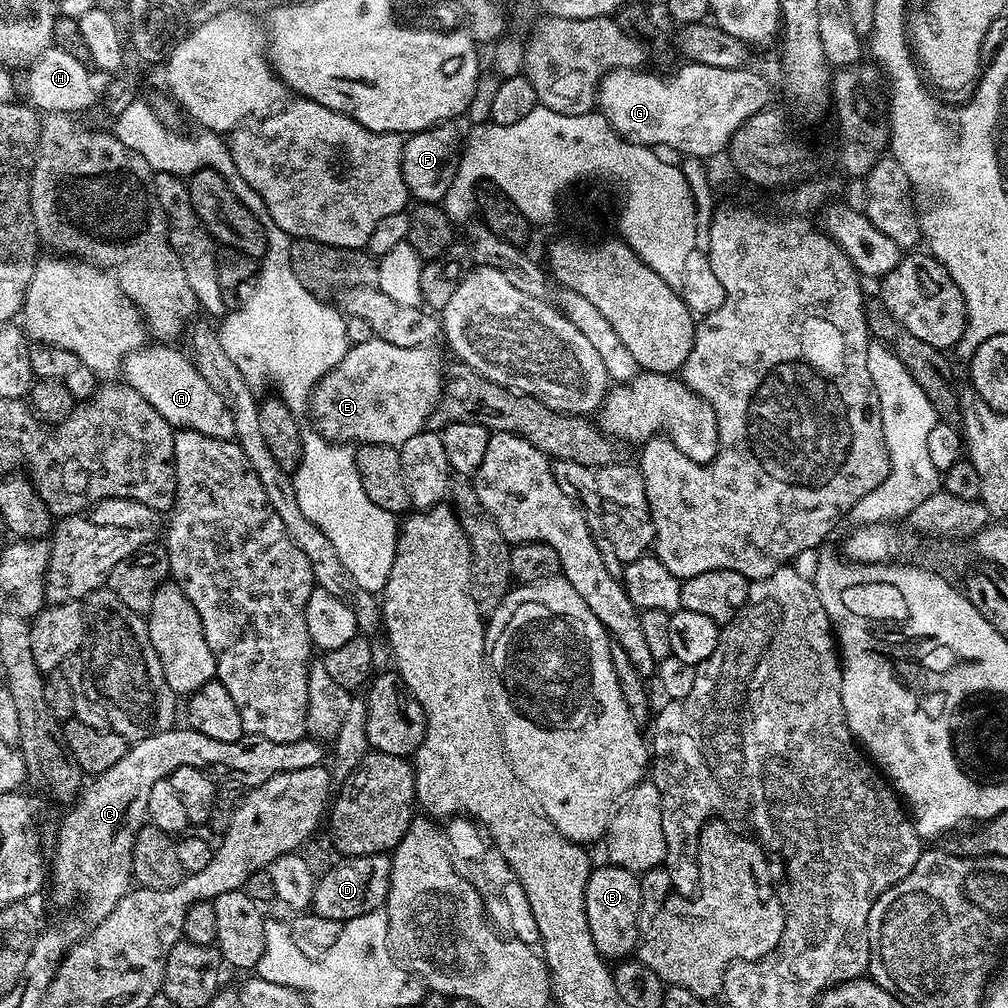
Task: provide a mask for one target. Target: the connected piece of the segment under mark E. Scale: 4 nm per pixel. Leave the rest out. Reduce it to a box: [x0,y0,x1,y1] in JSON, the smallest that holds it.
[306,338,446,448]

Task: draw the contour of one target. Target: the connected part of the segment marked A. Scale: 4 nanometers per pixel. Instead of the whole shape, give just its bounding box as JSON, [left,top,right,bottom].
[122,342,235,441]

